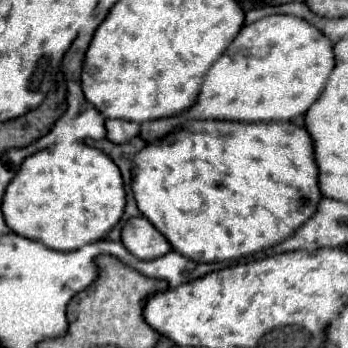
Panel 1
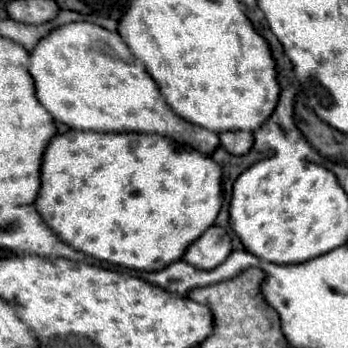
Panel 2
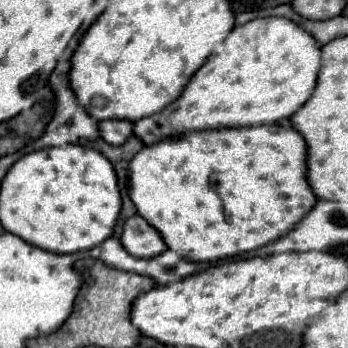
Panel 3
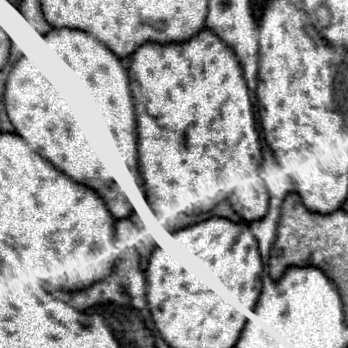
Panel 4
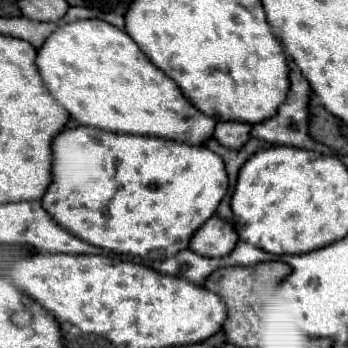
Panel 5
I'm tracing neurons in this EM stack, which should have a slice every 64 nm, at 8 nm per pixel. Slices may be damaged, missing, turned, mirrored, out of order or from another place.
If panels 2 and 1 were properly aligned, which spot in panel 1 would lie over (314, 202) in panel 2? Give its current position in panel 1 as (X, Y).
(38, 189)

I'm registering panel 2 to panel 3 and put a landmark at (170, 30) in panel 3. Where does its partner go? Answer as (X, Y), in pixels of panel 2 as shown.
(187, 40)

